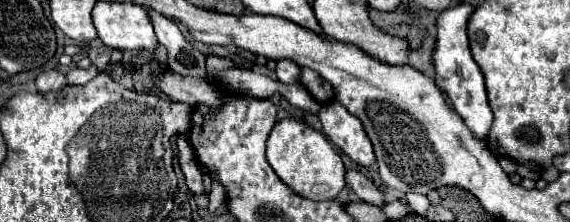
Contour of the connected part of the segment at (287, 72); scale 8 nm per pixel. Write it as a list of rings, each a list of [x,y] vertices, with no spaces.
[[[279,60],[277,62],[275,74],[277,74],[281,84],[299,84],[299,72],[301,72],[301,66],[297,66],[291,60]]]

